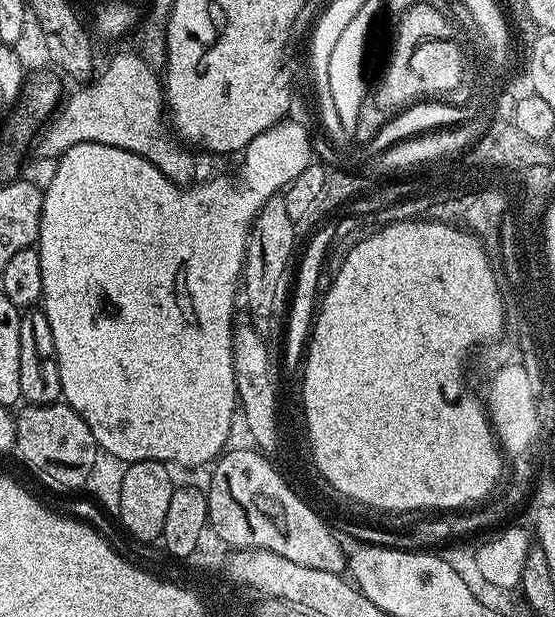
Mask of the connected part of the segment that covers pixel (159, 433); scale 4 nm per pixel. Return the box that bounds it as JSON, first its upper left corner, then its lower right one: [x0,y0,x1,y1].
[37,117,312,469]

